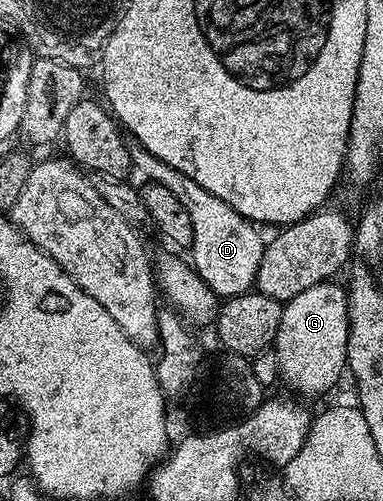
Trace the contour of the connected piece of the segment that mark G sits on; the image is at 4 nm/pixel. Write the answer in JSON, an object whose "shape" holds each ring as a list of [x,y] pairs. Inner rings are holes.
{"shape":[[[324,283],[309,287],[309,291],[301,291],[301,295],[293,295],[284,304],[281,311],[281,327],[277,327],[273,352],[279,364],[279,377],[291,389],[304,393],[307,397],[315,397],[318,393],[327,393],[343,377],[347,366],[347,291],[342,284]]]}

